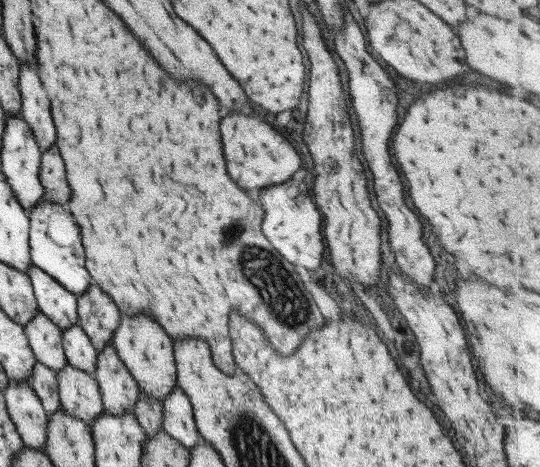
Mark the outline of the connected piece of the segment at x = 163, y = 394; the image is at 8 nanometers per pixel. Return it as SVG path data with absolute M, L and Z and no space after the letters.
M121 315L119 327L112 340L114 348L130 374L137 382L141 394L164 401L177 385L177 368L173 351L173 342L166 332L148 316L126 318Z

